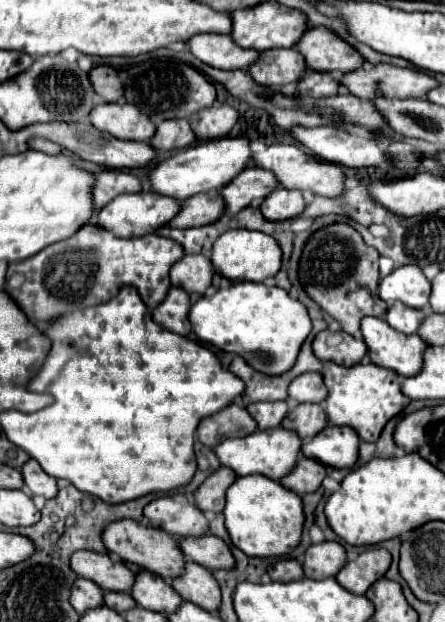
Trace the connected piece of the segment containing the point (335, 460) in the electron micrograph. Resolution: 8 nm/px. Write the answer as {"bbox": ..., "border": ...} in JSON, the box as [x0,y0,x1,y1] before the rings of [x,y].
{"bbox":[302,426,360,468],"border":[[[328,426],[318,436],[302,444],[302,454],[332,468],[352,468],[356,464],[358,444],[360,438],[352,428]]]}

